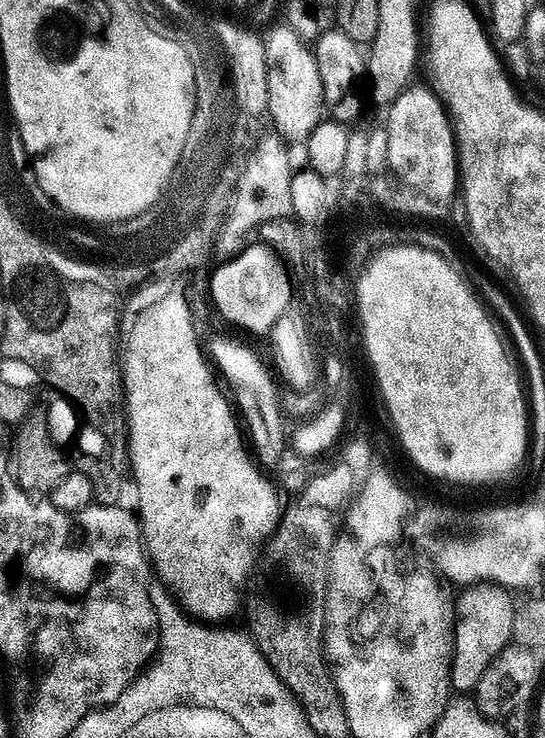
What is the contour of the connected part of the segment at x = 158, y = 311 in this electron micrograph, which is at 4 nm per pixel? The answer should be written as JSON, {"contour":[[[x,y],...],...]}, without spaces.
{"contour":[[[164,296],[164,300],[160,300],[160,304],[152,304],[152,308],[144,308],[144,312],[140,312],[140,316],[136,316],[136,328],[132,328],[132,336],[122,336],[122,375],[123,375],[123,378],[124,378],[124,406],[125,406],[125,409],[126,409],[126,433],[127,433],[127,432],[128,432],[128,452],[127,452],[127,451],[126,451],[126,460],[127,460],[127,463],[128,463],[128,464],[129,464],[129,465],[130,465],[130,472],[131,472],[131,468],[132,468],[132,476],[133,476],[133,478],[134,478],[134,479],[136,479],[136,492],[137,492],[137,494],[138,494],[138,495],[140,495],[140,512],[139,512],[139,511],[138,511],[138,519],[139,519],[139,521],[140,521],[140,531],[141,531],[141,533],[142,533],[142,535],[143,535],[143,537],[144,537],[144,550],[145,550],[145,552],[147,552],[147,553],[148,553],[148,559],[149,559],[149,561],[150,561],[150,568],[151,568],[151,571],[152,571],[152,572],[153,572],[153,573],[154,573],[154,576],[155,576],[155,579],[156,579],[156,580],[157,580],[157,581],[159,581],[159,583],[160,583],[160,584],[161,584],[161,585],[163,585],[163,586],[164,586],[164,587],[165,587],[165,588],[167,588],[167,589],[168,589],[168,590],[169,590],[169,592],[171,592],[171,593],[172,593],[172,595],[173,595],[173,596],[175,596],[175,600],[176,600],[176,601],[177,601],[177,603],[179,603],[179,604],[180,604],[180,607],[181,607],[181,608],[183,608],[183,609],[184,609],[184,611],[185,611],[185,612],[187,612],[187,613],[188,613],[188,614],[191,614],[191,615],[192,615],[192,616],[193,616],[193,617],[195,617],[195,619],[196,619],[196,620],[198,620],[198,621],[201,621],[201,622],[228,622],[228,621],[231,621],[231,620],[228,620],[228,619],[230,619],[230,618],[231,618],[231,616],[232,616],[232,615],[234,615],[234,614],[235,614],[235,612],[237,612],[237,613],[239,613],[239,612],[240,612],[240,611],[241,611],[241,608],[242,608],[242,601],[243,601],[243,598],[244,598],[244,593],[245,593],[245,591],[246,591],[246,589],[247,589],[247,586],[248,586],[248,582],[249,582],[249,579],[250,579],[250,577],[251,577],[251,575],[252,575],[252,573],[253,573],[253,571],[254,571],[254,569],[255,569],[255,567],[256,567],[256,562],[257,562],[257,559],[258,559],[258,557],[259,557],[259,555],[260,555],[260,549],[261,549],[261,548],[263,548],[263,547],[264,547],[264,541],[265,541],[265,540],[267,540],[267,539],[268,539],[268,537],[269,537],[269,536],[271,536],[271,535],[272,535],[272,531],[273,531],[273,530],[274,530],[274,529],[275,529],[275,528],[276,528],[276,523],[278,523],[278,522],[279,522],[279,520],[280,520],[280,513],[281,513],[281,511],[282,511],[282,500],[281,500],[281,504],[280,504],[280,496],[279,496],[279,494],[278,494],[278,493],[276,493],[276,488],[275,488],[275,486],[274,486],[274,485],[272,485],[272,484],[271,484],[271,482],[270,482],[270,481],[272,481],[272,480],[271,480],[271,479],[269,479],[269,477],[268,477],[268,476],[267,476],[267,475],[264,475],[264,474],[263,474],[263,473],[261,473],[261,472],[260,472],[260,470],[259,470],[259,468],[257,468],[257,467],[256,467],[256,465],[255,465],[255,463],[253,463],[253,462],[252,462],[252,461],[251,461],[251,460],[249,460],[249,459],[248,459],[248,458],[245,458],[245,456],[244,456],[244,455],[243,455],[243,454],[242,454],[242,453],[241,453],[241,450],[240,450],[240,444],[239,444],[239,442],[238,442],[238,430],[237,430],[237,429],[235,429],[235,428],[234,428],[234,427],[233,427],[233,423],[232,423],[232,420],[231,420],[231,419],[229,419],[229,415],[228,415],[228,408],[226,408],[226,407],[225,407],[225,404],[224,404],[224,401],[222,401],[222,400],[221,400],[221,398],[220,398],[220,397],[218,397],[218,396],[217,396],[217,392],[216,392],[216,389],[214,389],[214,388],[213,388],[213,386],[212,386],[212,383],[211,383],[211,382],[210,382],[210,381],[209,381],[209,375],[208,375],[208,371],[205,371],[205,366],[204,366],[204,364],[202,364],[202,363],[201,363],[201,360],[200,360],[200,356],[198,356],[198,355],[197,355],[197,351],[196,351],[196,344],[192,344],[192,328],[188,328],[188,312],[184,312],[184,300],[180,300],[180,296]]]}

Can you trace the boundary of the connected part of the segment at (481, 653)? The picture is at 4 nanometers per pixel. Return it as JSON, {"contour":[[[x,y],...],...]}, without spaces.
{"contour":[[[483,582],[463,589],[460,597],[454,600],[454,623],[452,626],[452,675],[450,688],[453,693],[471,693],[478,678],[494,662],[498,653],[507,648],[512,640],[512,614],[514,603],[507,589],[496,584]]]}

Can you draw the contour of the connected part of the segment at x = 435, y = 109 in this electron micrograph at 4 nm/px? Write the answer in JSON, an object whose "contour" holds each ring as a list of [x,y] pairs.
{"contour":[[[406,87],[386,108],[386,164],[391,175],[404,184],[414,186],[414,190],[426,194],[428,200],[448,200],[458,192],[456,135],[452,132],[448,111],[431,87],[414,87]]]}

